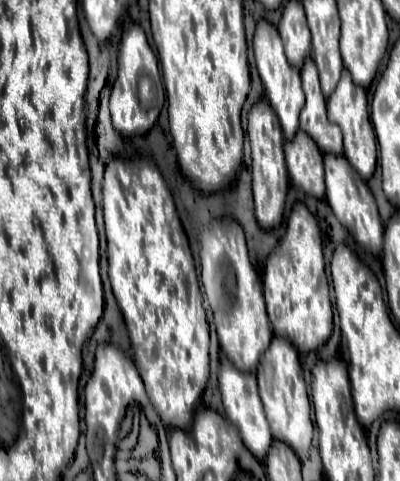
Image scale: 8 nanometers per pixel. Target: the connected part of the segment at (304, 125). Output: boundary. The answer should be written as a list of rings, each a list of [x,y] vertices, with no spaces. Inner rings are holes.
[[[311,57],[305,59],[301,69],[301,83],[307,101],[299,115],[299,127],[317,143],[321,153],[341,155],[341,129],[337,129],[337,125],[327,119],[325,97],[321,93],[317,67],[313,65]]]

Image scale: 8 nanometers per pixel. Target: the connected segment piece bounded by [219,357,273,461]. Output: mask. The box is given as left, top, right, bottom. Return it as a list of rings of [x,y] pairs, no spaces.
[[[221,357],[221,369],[219,369],[219,391],[225,407],[225,417],[231,421],[231,425],[241,433],[243,445],[257,457],[259,461],[269,451],[269,445],[273,443],[273,435],[269,433],[269,423],[257,393],[257,379],[253,373],[241,373],[233,367],[233,363],[227,357]]]

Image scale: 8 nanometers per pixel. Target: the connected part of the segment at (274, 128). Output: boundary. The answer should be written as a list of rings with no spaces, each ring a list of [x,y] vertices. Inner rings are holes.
[[[261,99],[255,103],[249,111],[249,123],[247,123],[247,133],[253,149],[253,201],[255,201],[255,217],[261,229],[273,229],[281,223],[283,219],[283,209],[285,209],[285,197],[287,197],[287,167],[283,159],[283,133],[281,125],[277,121],[277,115],[273,109],[269,109],[269,103]]]

